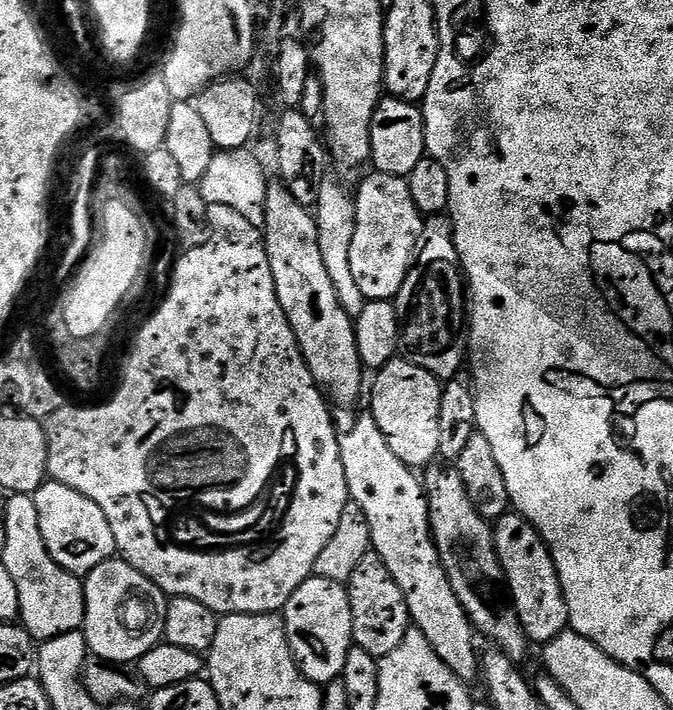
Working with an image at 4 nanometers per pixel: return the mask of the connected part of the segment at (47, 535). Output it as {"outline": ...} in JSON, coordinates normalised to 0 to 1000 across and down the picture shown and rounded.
{"outline":[[[73,675],[55,689],[48,706],[51,713],[56,713],[56,741],[62,746],[68,775],[74,775],[80,792],[86,792],[101,806],[111,806],[123,814],[152,792],[174,782],[169,746],[163,746],[158,724],[152,724],[138,704],[116,696],[116,690]]]}

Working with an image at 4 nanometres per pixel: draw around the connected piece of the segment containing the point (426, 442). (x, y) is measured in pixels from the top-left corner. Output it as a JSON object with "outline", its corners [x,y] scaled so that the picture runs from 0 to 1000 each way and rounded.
{"outline":[[[584,504],[579,510],[574,510],[574,515],[568,515],[557,530],[559,537],[553,541],[550,579],[556,594],[562,594],[562,606],[568,606],[574,617],[574,628],[579,628],[587,644],[597,645],[597,651],[606,659],[634,661],[646,649],[642,646],[654,642],[651,583],[657,577],[657,555],[660,554],[655,535],[639,521],[627,521],[627,515],[615,515],[615,510],[599,504]]]}

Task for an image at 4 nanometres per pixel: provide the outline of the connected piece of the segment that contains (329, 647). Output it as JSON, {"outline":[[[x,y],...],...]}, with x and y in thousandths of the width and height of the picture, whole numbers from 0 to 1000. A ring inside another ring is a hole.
{"outline":[[[475,811],[475,859],[467,862],[467,865],[475,865],[475,904],[458,899],[458,896],[464,899],[473,896],[473,885],[470,885],[473,876],[470,873],[464,876],[461,870],[464,862],[458,862],[458,854],[455,854],[458,845],[461,845],[458,831],[450,825],[443,825],[443,831],[437,831],[437,837],[419,859],[422,890],[428,896],[428,908],[435,927],[440,928],[440,937],[446,939],[446,948],[467,963],[486,966],[510,954],[517,917],[526,910],[520,842],[513,824],[490,820],[490,814]]]}

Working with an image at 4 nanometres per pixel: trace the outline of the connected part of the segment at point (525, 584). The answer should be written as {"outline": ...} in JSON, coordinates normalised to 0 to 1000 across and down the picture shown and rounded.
{"outline":[[[765,718],[750,721],[736,734],[734,748],[740,786],[749,804],[749,817],[755,823],[753,838],[758,848],[770,848],[767,862],[793,862],[773,875],[782,876],[779,887],[788,887],[788,893],[793,893],[789,906],[805,910],[805,893],[811,893],[817,903],[817,893],[832,896],[845,883],[841,842],[832,824],[829,803],[823,797],[820,776],[802,756],[799,746],[793,746],[790,737]]]}

